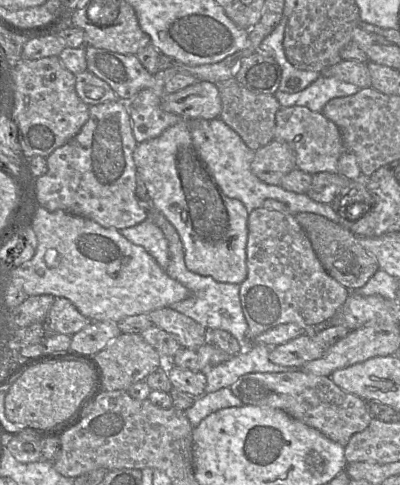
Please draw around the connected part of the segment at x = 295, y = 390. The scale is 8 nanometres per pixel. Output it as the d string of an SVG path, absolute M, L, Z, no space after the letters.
M302 370L256 372L241 376L229 388L245 405L280 409L343 447L354 434L365 430L373 419L367 401L338 387L330 376L314 375Z

